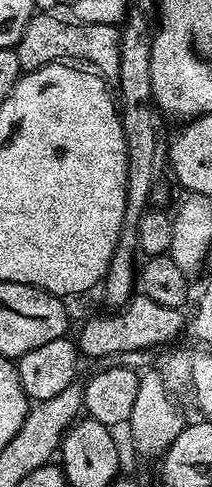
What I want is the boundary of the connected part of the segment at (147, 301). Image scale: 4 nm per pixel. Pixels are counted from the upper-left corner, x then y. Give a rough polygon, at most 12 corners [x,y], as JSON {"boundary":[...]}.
{"boundary":[[133,295],[80,328],[85,357],[159,349],[185,331],[179,308]]}

